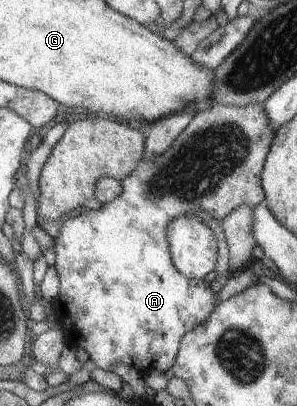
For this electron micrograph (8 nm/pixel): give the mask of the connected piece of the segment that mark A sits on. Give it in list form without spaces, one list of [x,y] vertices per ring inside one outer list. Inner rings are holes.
[[[250,103],[246,106],[240,105],[214,105],[213,107],[201,109],[194,114],[184,130],[172,141],[172,144],[157,157],[147,161],[142,158],[134,167],[134,170],[126,176],[120,177],[121,193],[114,199],[102,203],[99,210],[80,210],[73,213],[70,219],[66,219],[59,228],[59,235],[54,239],[53,251],[55,254],[54,270],[57,272],[59,280],[59,291],[52,300],[54,314],[60,318],[65,342],[72,348],[82,348],[88,353],[89,359],[94,362],[97,368],[109,370],[113,364],[124,363],[132,367],[140,374],[146,374],[151,370],[160,370],[163,372],[171,368],[174,357],[176,356],[181,338],[189,330],[198,326],[205,318],[208,318],[209,312],[214,306],[217,296],[212,294],[209,284],[199,279],[186,278],[182,273],[176,270],[172,264],[169,253],[168,241],[165,237],[165,228],[167,222],[170,222],[176,215],[187,214],[194,215],[193,212],[209,212],[212,218],[215,218],[219,224],[236,205],[247,204],[254,207],[263,200],[263,188],[261,185],[261,170],[263,167],[266,153],[268,152],[273,137],[273,128],[268,122],[267,114],[264,112],[262,103]]]

